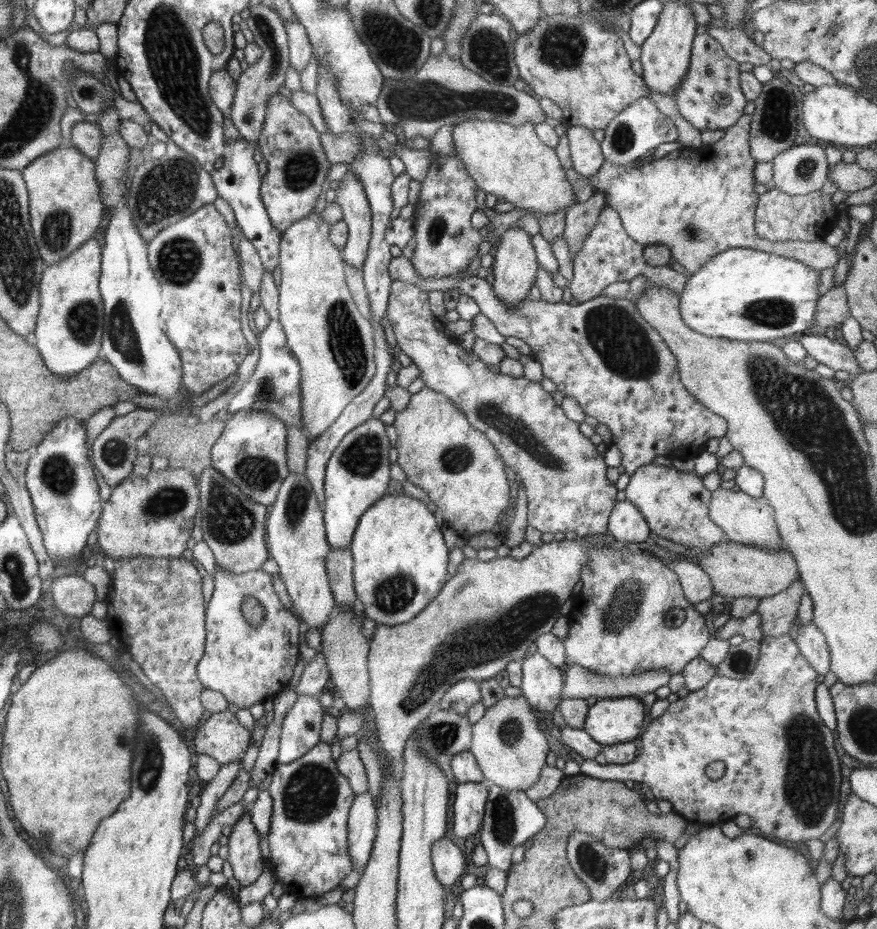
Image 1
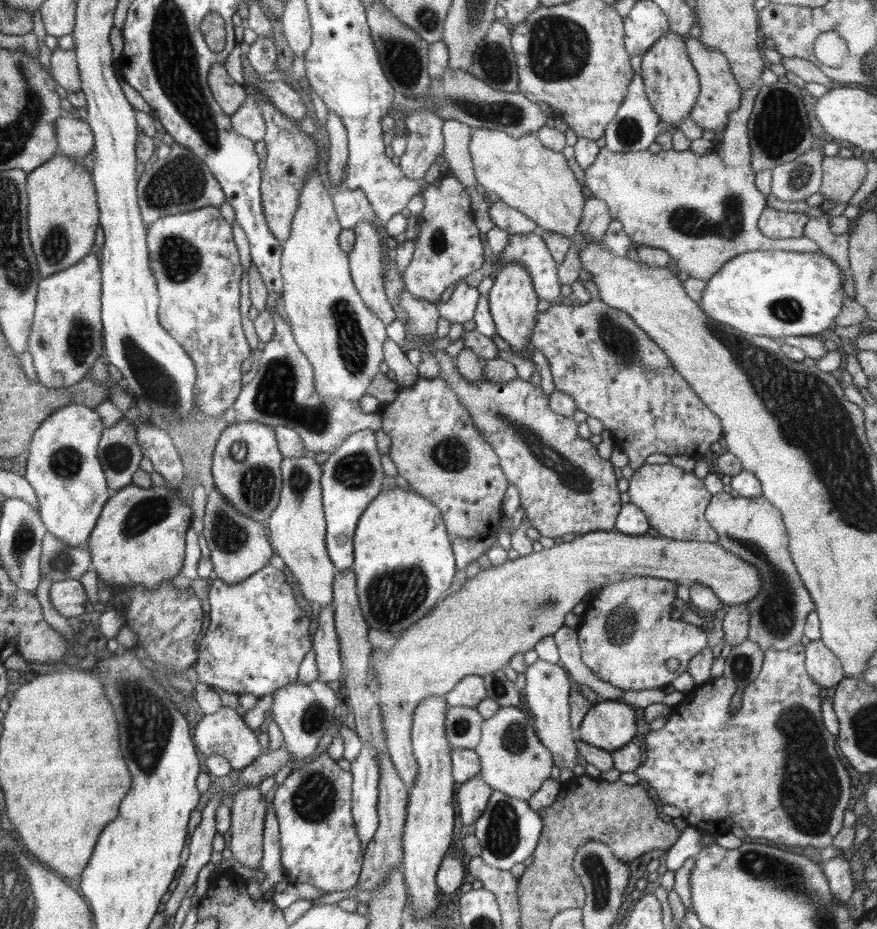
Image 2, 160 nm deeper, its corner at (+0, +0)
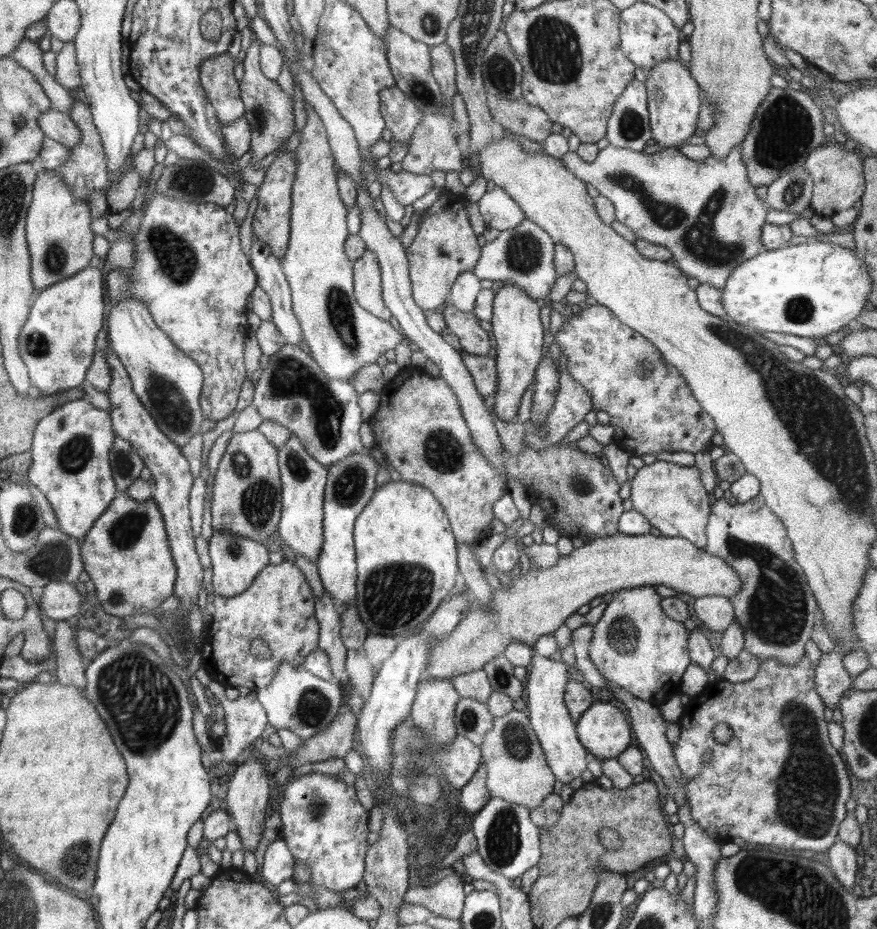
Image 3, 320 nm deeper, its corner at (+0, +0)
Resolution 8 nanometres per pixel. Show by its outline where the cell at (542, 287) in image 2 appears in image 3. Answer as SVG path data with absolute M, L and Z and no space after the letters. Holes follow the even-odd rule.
M526 217L515 227L502 230L499 238L482 247L473 273L480 280L515 284L533 299L546 300L558 278L553 263L555 243L543 228Z

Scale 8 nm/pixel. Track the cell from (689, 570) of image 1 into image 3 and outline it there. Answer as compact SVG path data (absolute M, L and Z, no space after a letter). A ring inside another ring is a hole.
M702 596L695 600L694 614L709 630L723 633L734 621L734 608L724 596Z

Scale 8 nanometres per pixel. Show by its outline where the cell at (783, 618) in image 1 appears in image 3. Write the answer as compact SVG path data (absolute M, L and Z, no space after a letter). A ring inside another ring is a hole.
M758 494L747 503L730 504L718 497L712 506L705 550L729 564L742 581L742 590L729 598L736 621L744 631L744 649L761 662L775 659L794 666L804 657L819 607L808 587L805 572L795 559L785 524Z

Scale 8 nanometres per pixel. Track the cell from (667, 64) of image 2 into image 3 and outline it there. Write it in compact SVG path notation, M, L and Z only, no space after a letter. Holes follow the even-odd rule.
M678 58L661 60L651 68L644 82L652 139L663 149L680 148L680 145L690 140L697 130L696 122L702 107L703 95L699 84L686 66L687 64Z

